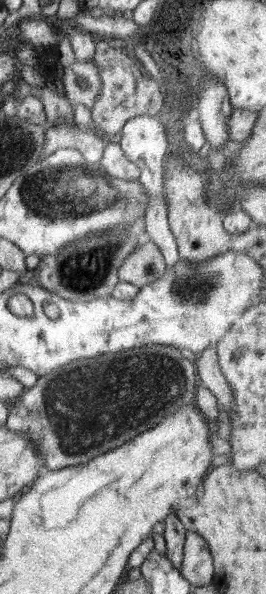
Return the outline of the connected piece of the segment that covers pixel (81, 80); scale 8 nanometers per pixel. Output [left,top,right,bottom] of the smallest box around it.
[64,59,101,109]

